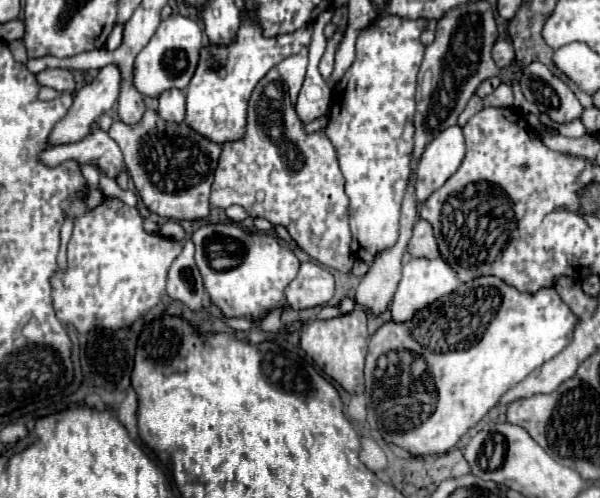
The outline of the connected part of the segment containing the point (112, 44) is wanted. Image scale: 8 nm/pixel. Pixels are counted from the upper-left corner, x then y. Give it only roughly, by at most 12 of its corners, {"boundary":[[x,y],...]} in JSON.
{"boundary":[[123,24],[109,34],[105,48],[117,50],[123,40]]}

